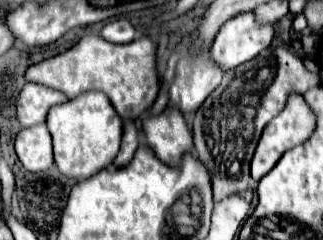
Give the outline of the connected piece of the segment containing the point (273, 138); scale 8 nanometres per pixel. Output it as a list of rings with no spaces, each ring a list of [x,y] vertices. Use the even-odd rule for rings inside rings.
[[[287,100],[287,108],[267,124],[263,136],[257,144],[255,156],[251,160],[251,178],[261,180],[283,156],[283,152],[303,144],[307,140],[307,130],[291,130],[291,100]]]

